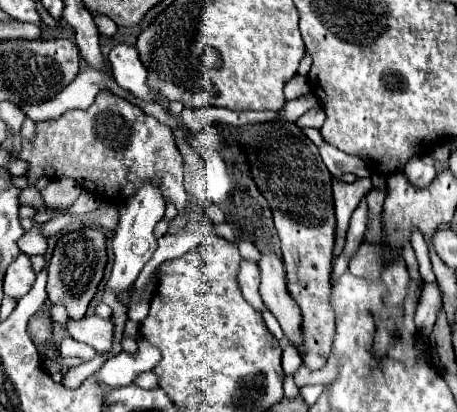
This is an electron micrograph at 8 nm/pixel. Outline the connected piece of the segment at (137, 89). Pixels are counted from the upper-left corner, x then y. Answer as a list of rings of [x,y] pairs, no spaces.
[[[115,43],[109,53],[109,63],[115,75],[115,81],[119,87],[125,91],[133,93],[139,99],[145,101],[155,101],[157,97],[151,93],[147,87],[147,71],[139,61],[137,49],[131,47],[129,43]]]

